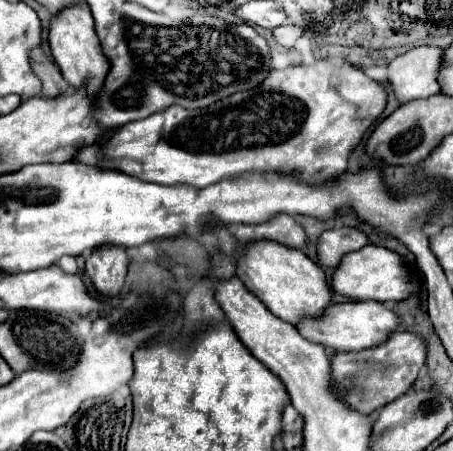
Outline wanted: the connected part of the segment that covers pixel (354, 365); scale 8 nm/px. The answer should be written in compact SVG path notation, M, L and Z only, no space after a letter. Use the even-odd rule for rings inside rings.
M406 330L392 334L388 342L376 348L368 348L362 352L338 352L330 358L336 394L358 412L370 414L410 390L412 382L418 376L418 370L426 362L426 354L428 354L426 340L420 334Z

